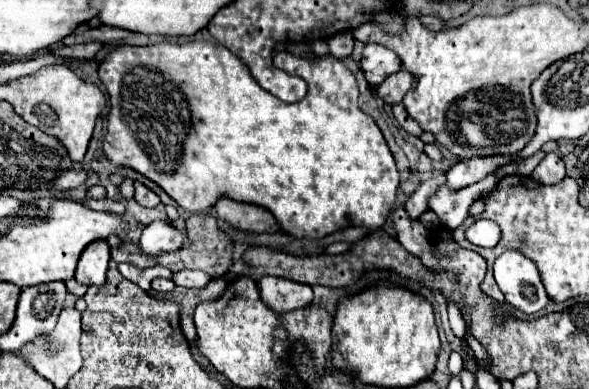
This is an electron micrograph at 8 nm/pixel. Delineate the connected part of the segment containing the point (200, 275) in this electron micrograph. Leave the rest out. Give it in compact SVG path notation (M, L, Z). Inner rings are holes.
M177 271L173 273L173 283L183 287L205 287L209 285L211 277L203 271Z

